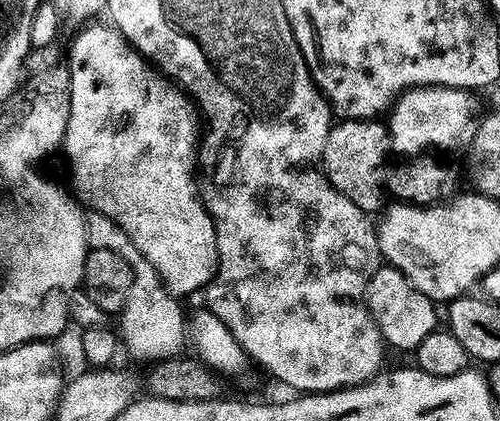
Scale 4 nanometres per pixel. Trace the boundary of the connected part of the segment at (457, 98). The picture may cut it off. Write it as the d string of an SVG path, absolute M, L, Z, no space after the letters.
M445 86L405 91L397 97L387 117L394 150L402 156L413 157L437 153L433 151L459 151L469 146L477 135L479 105L474 97L472 92Z

